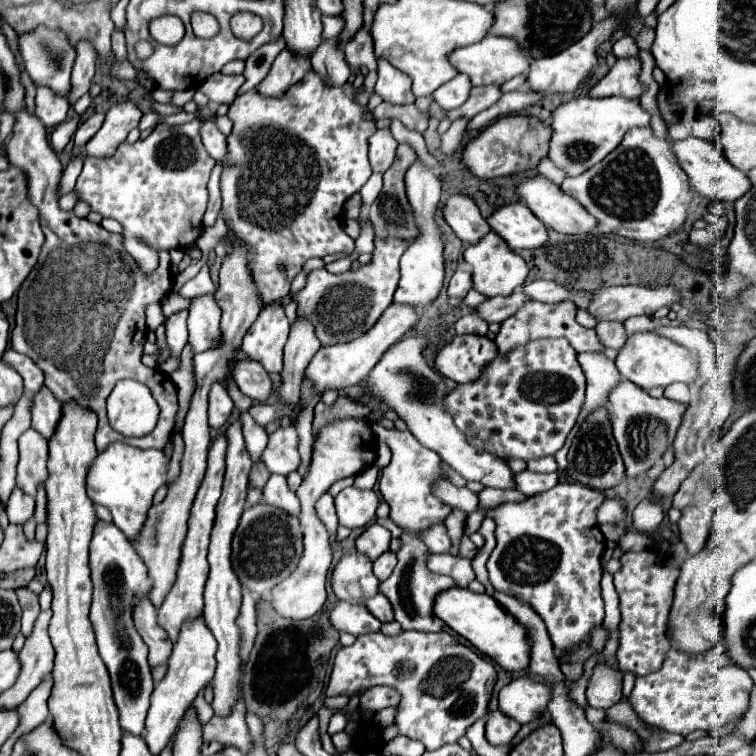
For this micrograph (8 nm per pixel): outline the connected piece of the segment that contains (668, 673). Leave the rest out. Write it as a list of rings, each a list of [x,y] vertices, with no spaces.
[[[670,648],[658,672],[636,678],[630,704],[644,722],[658,726],[662,730],[668,730],[668,732],[678,732],[686,736],[688,732],[694,732],[694,730],[718,730],[718,728],[728,726],[728,722],[734,722],[736,718],[740,718],[748,710],[752,686],[754,682],[748,676],[748,672],[736,666],[726,654],[720,654],[716,650],[708,650],[702,654],[688,654],[688,652]]]

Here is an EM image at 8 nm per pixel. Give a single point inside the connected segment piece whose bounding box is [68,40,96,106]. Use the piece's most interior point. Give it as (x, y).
(83, 72)

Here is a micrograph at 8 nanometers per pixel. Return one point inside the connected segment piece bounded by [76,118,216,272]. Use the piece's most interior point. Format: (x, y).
(156, 188)

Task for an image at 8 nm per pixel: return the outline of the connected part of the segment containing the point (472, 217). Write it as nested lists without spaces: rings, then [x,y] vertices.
[[[462,194],[452,196],[446,202],[444,218],[462,242],[476,244],[480,238],[484,238],[486,232],[490,232],[490,226],[482,218],[474,200],[468,196],[462,196]]]

